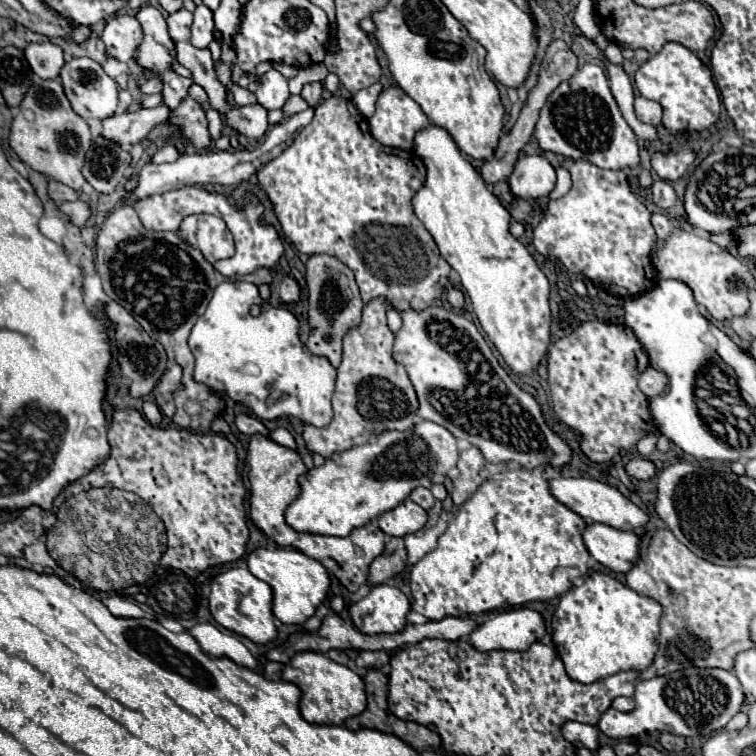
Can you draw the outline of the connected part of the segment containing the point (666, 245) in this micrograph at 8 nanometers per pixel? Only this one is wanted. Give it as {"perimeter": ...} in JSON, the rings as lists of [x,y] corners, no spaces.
{"perimeter":[[[679,230],[665,238],[661,246],[653,252],[653,262],[657,264],[659,278],[673,278],[685,282],[695,296],[695,302],[705,306],[715,320],[729,320],[733,316],[743,316],[749,310],[747,292],[755,288],[755,280],[739,256],[713,244],[707,236],[697,232]]]}

